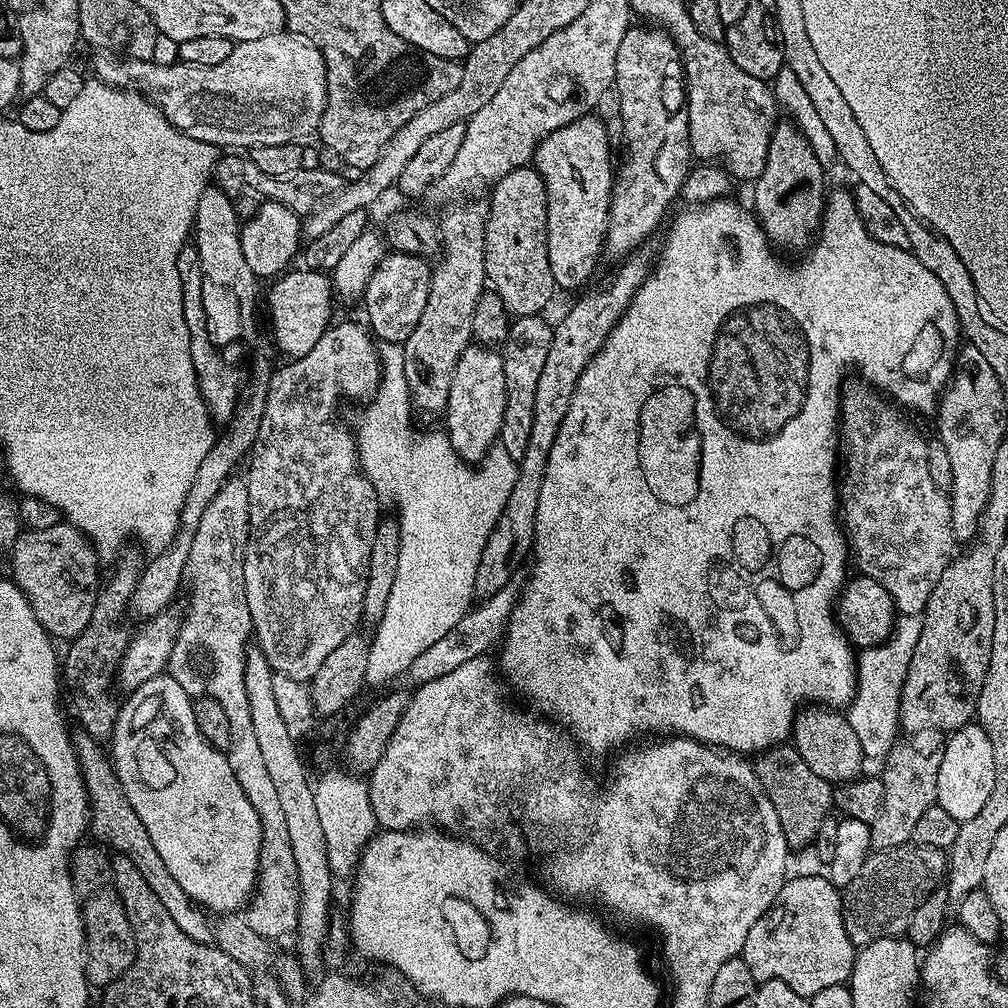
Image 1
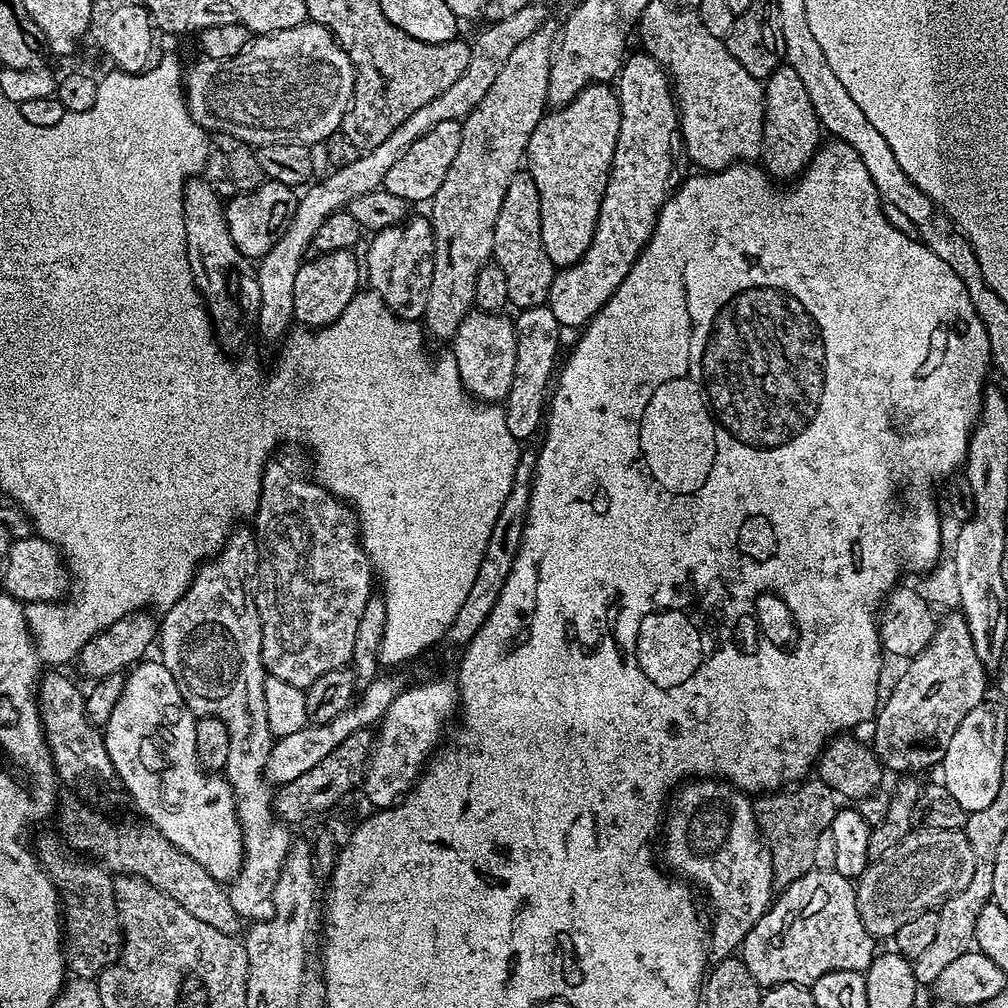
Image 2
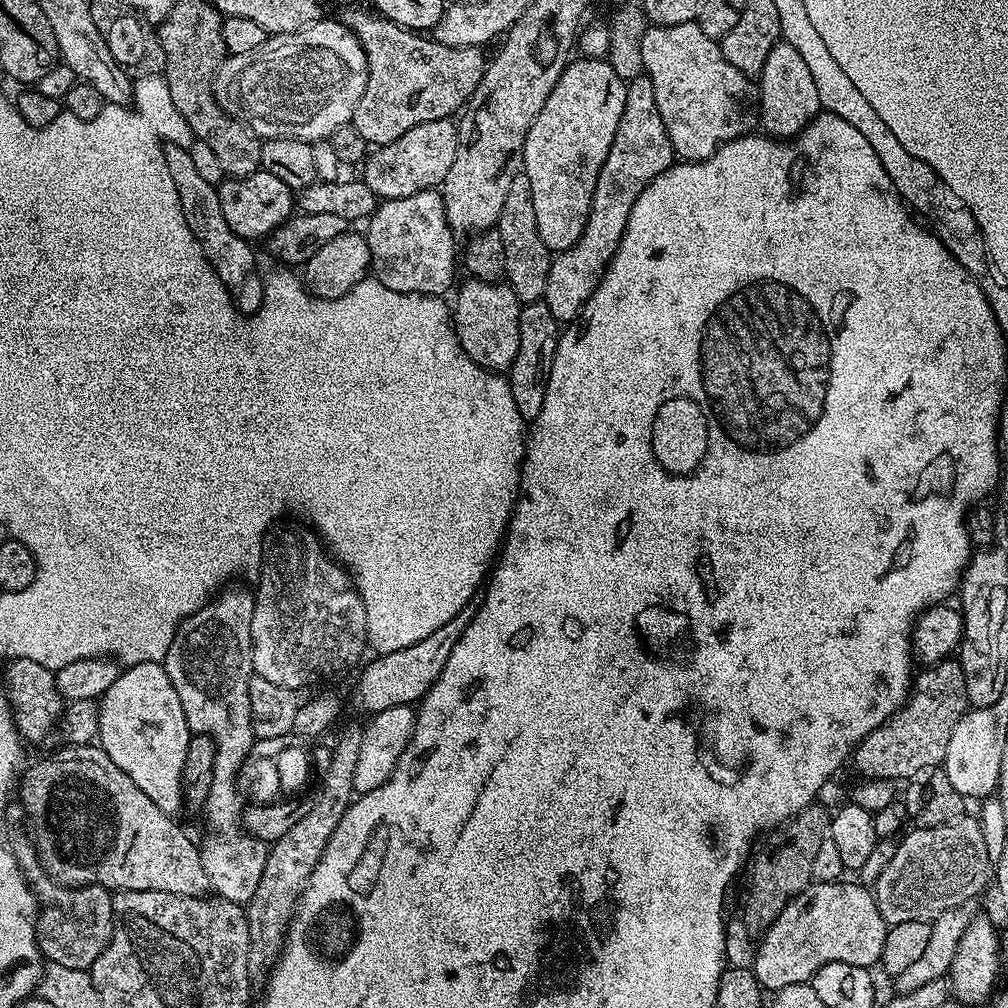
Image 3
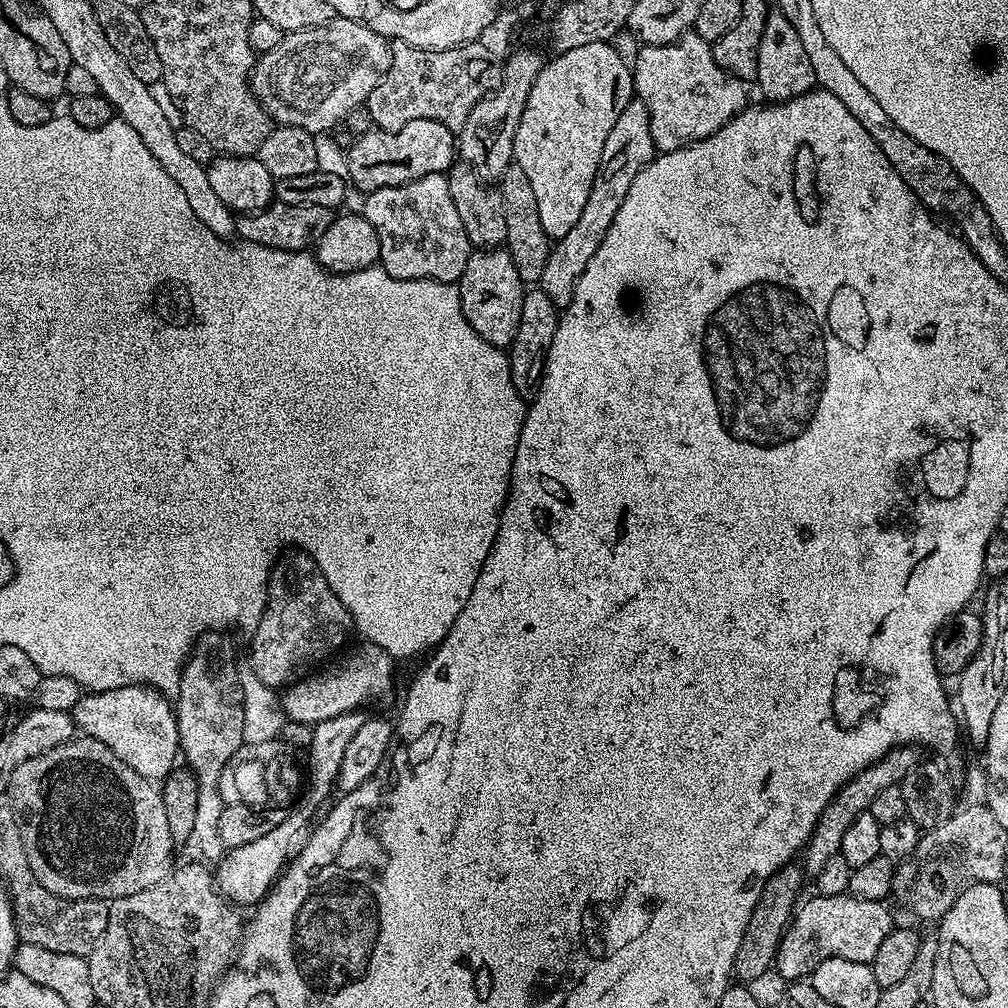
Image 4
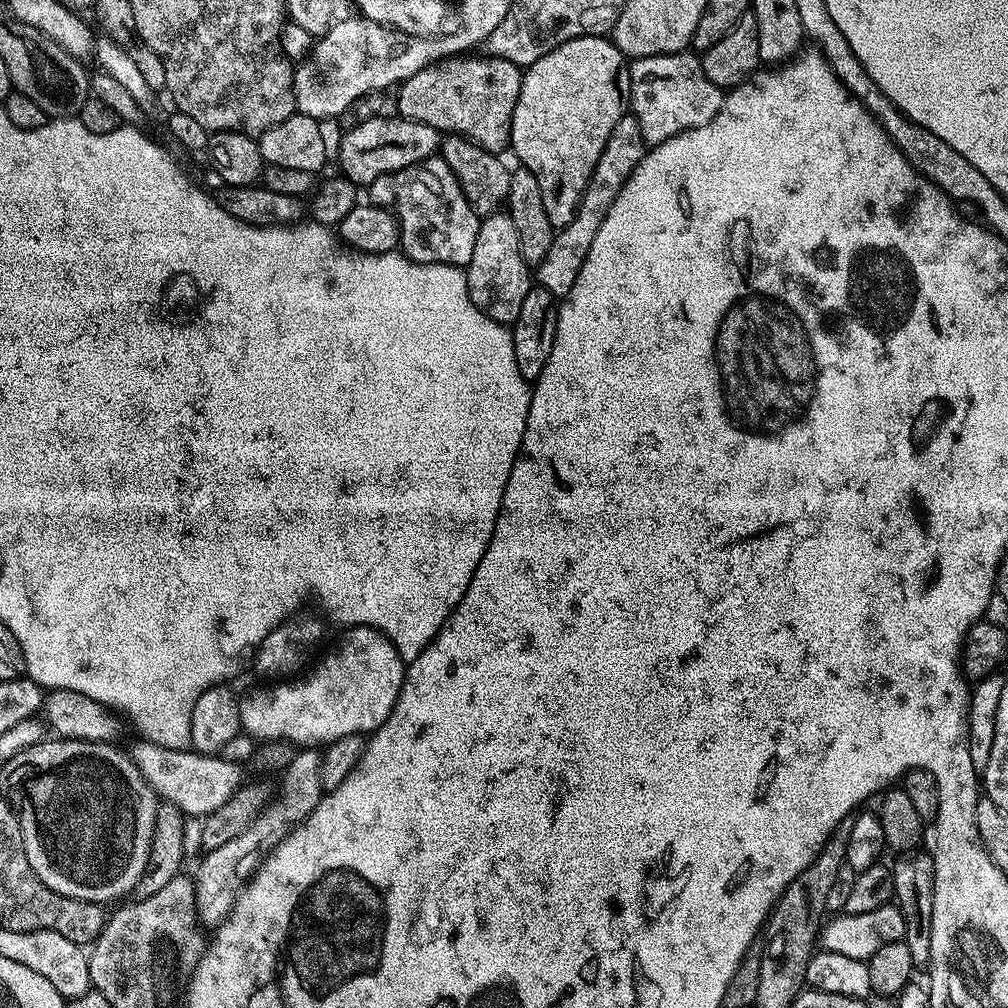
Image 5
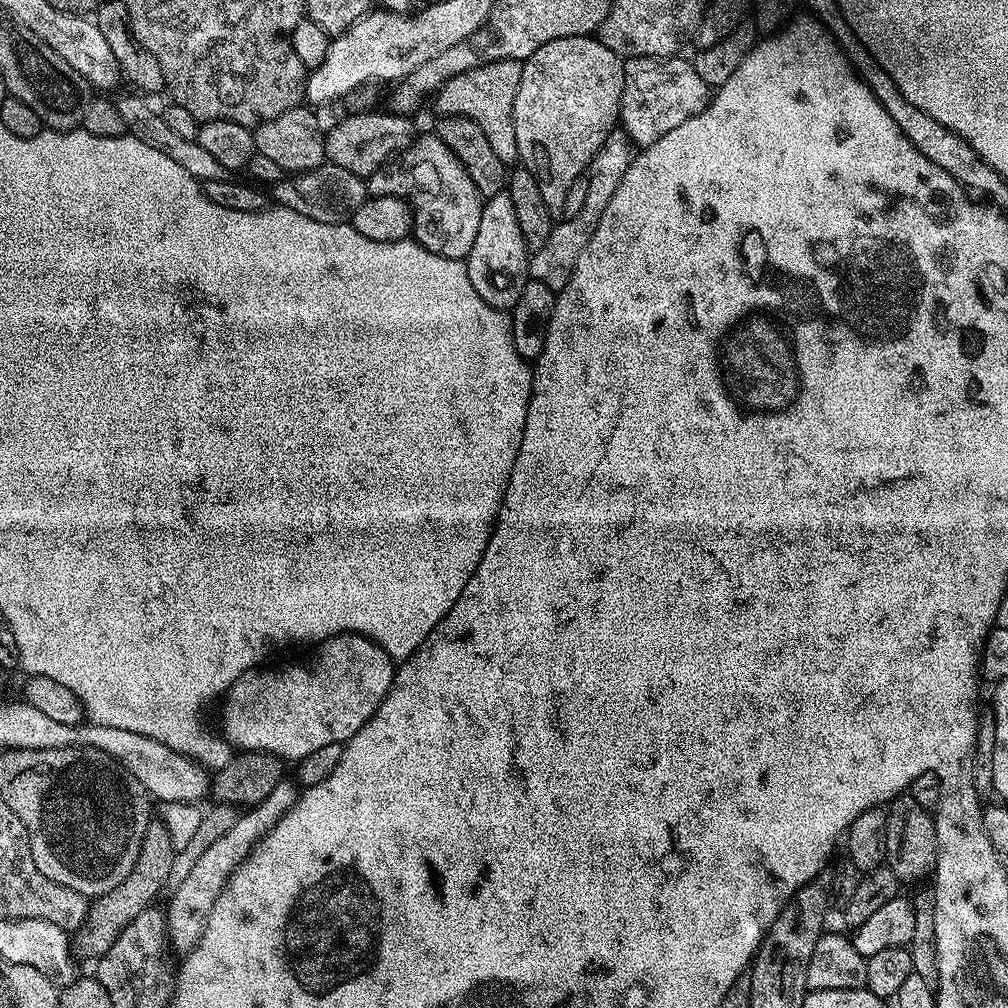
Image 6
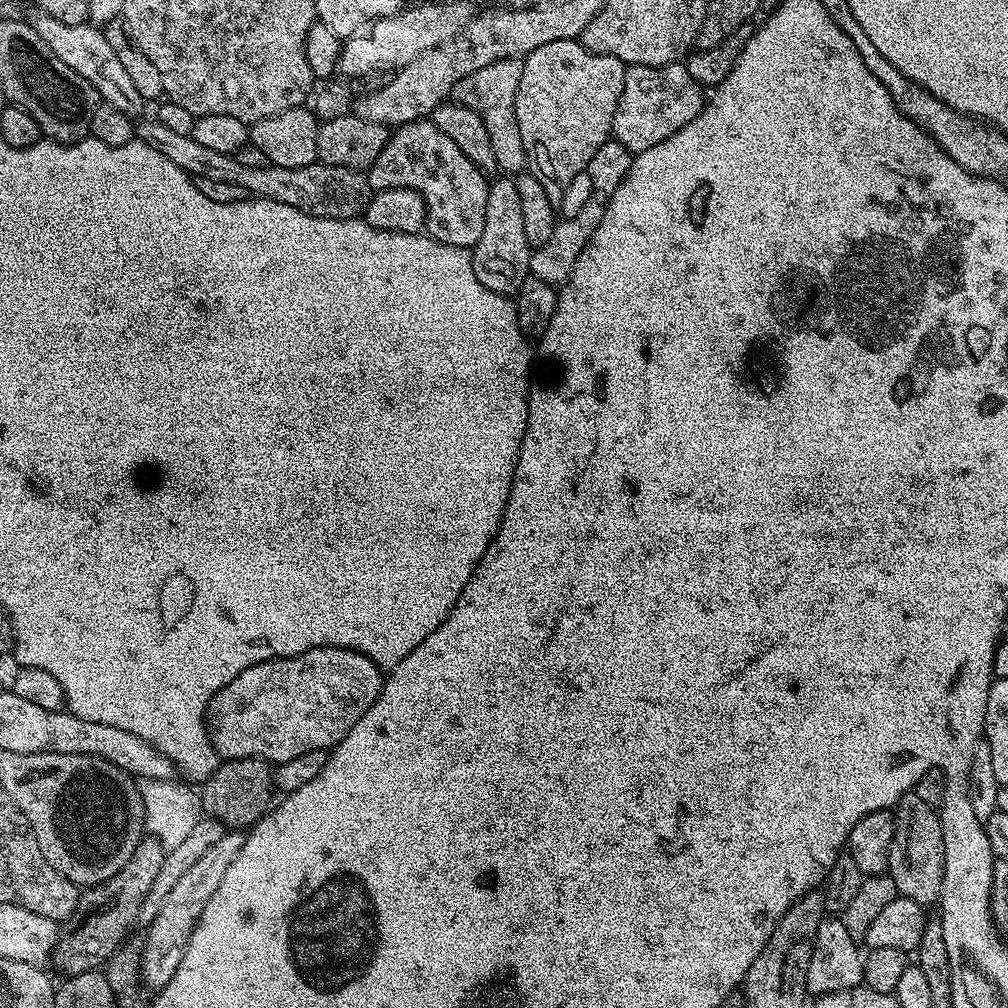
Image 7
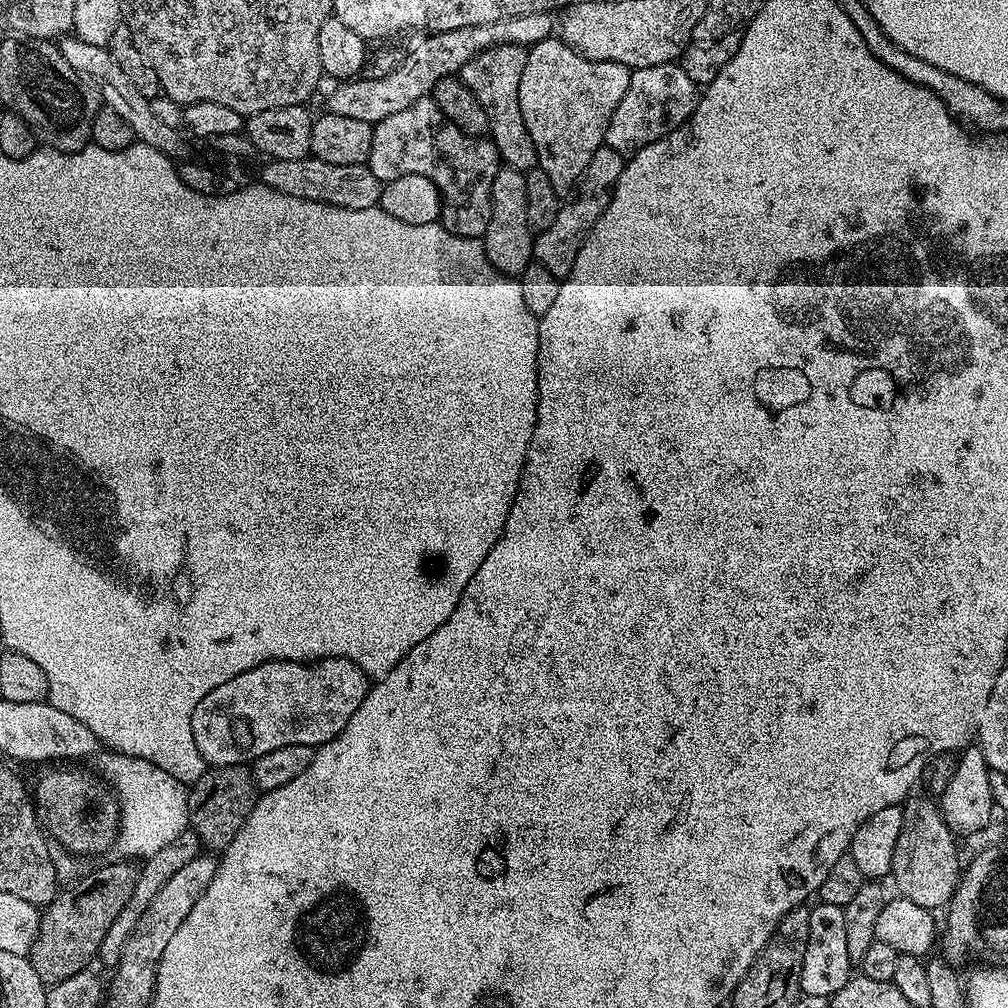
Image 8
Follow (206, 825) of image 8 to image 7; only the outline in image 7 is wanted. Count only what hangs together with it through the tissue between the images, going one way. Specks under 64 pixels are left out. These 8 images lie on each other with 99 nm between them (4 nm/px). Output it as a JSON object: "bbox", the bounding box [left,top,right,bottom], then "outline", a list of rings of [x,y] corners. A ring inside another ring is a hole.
{"bbox":[198,756,274,830],"outline":[[[251,756],[217,763],[214,774],[203,781],[198,795],[205,817],[217,820],[228,830],[248,830],[259,822],[265,812],[269,811],[273,803],[272,792],[274,793],[273,765],[267,760]]]}

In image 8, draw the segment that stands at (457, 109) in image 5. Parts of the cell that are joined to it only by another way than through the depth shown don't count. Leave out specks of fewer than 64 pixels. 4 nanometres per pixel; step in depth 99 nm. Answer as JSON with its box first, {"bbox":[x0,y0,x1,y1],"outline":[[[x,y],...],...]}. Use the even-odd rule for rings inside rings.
{"bbox":[458,44,538,173],"outline":[[[495,44],[466,62],[466,66],[458,73],[464,85],[476,95],[478,102],[482,102],[482,110],[486,110],[488,132],[501,161],[522,173],[527,173],[538,164],[536,143],[530,138],[522,118],[522,106],[518,102],[518,82],[522,82],[522,70],[527,57],[528,48],[523,44]]]}

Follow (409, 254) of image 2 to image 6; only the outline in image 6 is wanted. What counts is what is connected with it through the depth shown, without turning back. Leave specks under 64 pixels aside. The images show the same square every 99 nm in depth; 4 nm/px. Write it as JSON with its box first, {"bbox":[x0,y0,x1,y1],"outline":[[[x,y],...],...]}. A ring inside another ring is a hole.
{"bbox":[366,134,484,260],"outline":[[[429,134],[429,136],[421,135],[413,141],[411,147],[401,152],[395,160],[382,165],[373,176],[367,177],[366,192],[369,197],[374,196],[397,196],[399,200],[403,200],[412,212],[412,230],[411,235],[416,243],[422,245],[426,250],[438,254],[442,258],[450,258],[451,260],[464,260],[470,254],[470,246],[474,246],[474,238],[478,238],[478,222],[482,222],[482,210],[484,209],[480,192],[474,186],[474,182],[470,182],[470,176],[466,174],[466,170],[462,166],[462,162],[458,162],[458,158],[450,150],[450,146],[446,146],[446,142],[442,142],[439,136]]]}

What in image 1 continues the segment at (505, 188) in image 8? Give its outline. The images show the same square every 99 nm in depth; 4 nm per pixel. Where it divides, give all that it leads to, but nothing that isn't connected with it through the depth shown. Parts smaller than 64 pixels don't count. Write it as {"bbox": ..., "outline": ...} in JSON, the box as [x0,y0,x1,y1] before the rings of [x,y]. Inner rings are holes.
{"bbox":[446,342,506,461],"outline":[[[473,342],[466,350],[462,350],[462,358],[458,358],[458,366],[454,366],[454,378],[450,382],[450,398],[446,409],[448,437],[454,450],[464,461],[483,460],[488,449],[497,443],[502,426],[502,414],[506,414],[506,370],[503,355],[495,347]]]}

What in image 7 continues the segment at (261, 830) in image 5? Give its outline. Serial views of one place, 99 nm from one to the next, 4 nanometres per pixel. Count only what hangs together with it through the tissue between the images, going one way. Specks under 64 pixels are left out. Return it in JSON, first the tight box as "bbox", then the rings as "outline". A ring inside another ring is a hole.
{"bbox":[140,831,244,990],"outline":[[[225,831],[224,836],[218,838],[218,842],[214,842],[214,846],[210,846],[210,850],[206,850],[206,854],[202,854],[202,858],[198,858],[198,862],[190,866],[190,871],[170,889],[166,902],[162,902],[162,910],[158,910],[158,914],[154,914],[147,925],[148,933],[140,948],[140,978],[145,989],[159,990],[166,986],[166,982],[170,982],[170,978],[174,978],[174,970],[178,970],[178,962],[182,960],[184,947],[202,910],[206,910],[206,902],[210,902],[214,890],[218,890],[222,874],[226,874],[230,862],[238,858],[238,850],[242,850],[244,838],[243,831]]]}

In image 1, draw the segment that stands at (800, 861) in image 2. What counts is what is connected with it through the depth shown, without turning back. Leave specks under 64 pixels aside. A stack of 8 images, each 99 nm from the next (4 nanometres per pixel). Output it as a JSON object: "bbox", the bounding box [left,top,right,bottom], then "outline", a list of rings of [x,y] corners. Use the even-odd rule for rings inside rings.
{"bbox":[754,744,834,849],"outline":[[[790,744],[765,749],[755,759],[754,767],[770,802],[774,802],[774,810],[778,810],[778,822],[782,822],[789,849],[807,849],[818,834],[823,820],[833,811],[834,784],[825,778],[818,778],[814,770],[806,762],[802,762],[801,755]]]}

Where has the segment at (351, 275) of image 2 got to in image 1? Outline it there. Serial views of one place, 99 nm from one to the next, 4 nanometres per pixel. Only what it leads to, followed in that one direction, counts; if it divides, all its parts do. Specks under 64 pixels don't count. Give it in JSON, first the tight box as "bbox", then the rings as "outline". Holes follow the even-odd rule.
{"bbox":[268,270,334,358],"outline":[[[289,270],[279,278],[271,281],[272,289],[268,292],[268,312],[272,315],[272,336],[276,339],[275,347],[285,352],[285,357],[295,358],[310,354],[314,346],[318,343],[318,338],[333,323],[332,300],[334,301],[334,289],[332,277],[326,272],[314,272],[311,270]]]}

